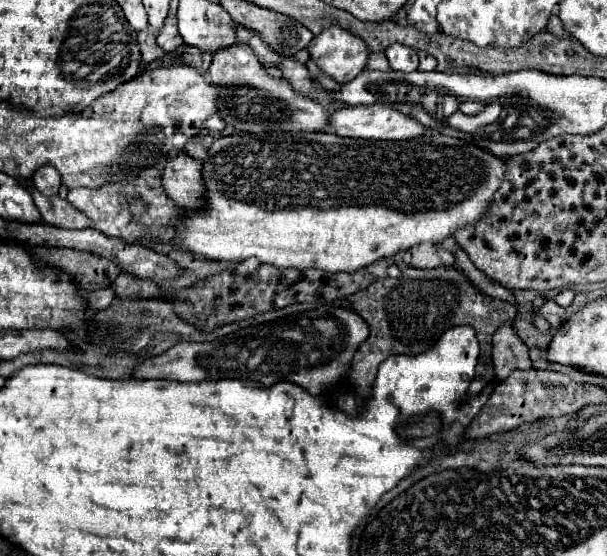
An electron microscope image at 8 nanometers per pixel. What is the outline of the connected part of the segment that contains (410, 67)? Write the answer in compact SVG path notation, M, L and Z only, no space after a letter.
M393 43L387 51L385 51L391 69L403 71L403 73L411 73L417 69L417 49L407 47L403 43Z

